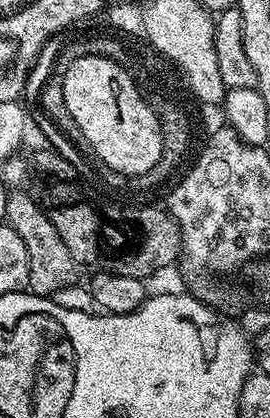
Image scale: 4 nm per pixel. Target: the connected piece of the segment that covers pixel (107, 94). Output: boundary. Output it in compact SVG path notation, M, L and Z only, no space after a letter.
M82 53L77 60L74 58L63 77L63 101L67 101L67 109L71 112L71 117L75 117L75 125L79 125L83 137L91 145L93 155L102 164L125 176L147 173L147 169L151 169L151 165L155 165L155 161L159 161L161 156L161 130L157 115L145 98L138 80L136 83L132 77L128 70L115 61L88 53Z

